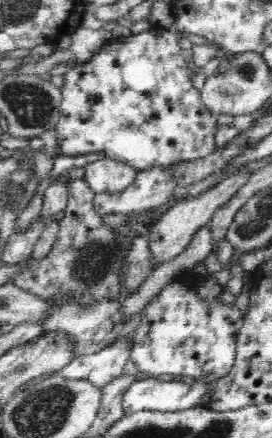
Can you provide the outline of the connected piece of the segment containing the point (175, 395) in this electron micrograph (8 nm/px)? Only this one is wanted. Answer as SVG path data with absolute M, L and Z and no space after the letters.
M134 379L121 394L123 415L158 410L176 412L194 406L204 407L208 402L207 384L198 382L188 385L178 379Z

